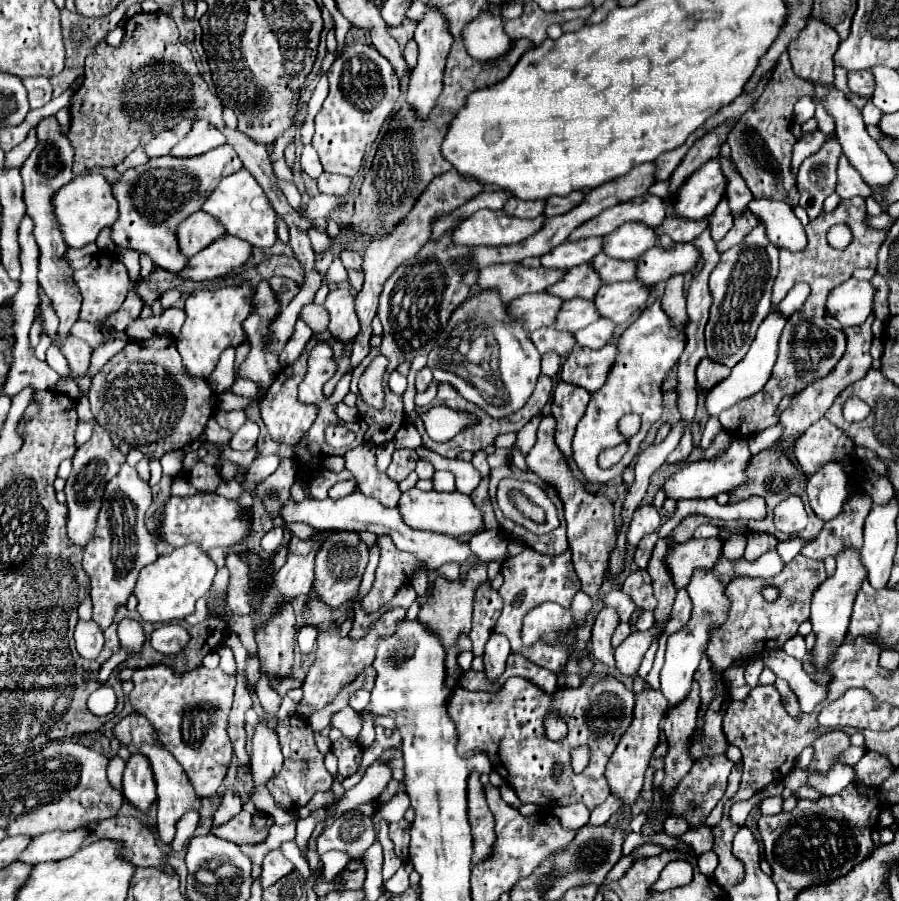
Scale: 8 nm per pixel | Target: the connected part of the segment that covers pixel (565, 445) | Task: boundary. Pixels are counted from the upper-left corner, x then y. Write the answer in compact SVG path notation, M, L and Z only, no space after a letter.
M558 382L554 394L552 394L552 416L556 418L556 446L560 448L562 456L572 462L572 436L574 428L584 416L584 410L588 406L590 392L572 386L566 382Z

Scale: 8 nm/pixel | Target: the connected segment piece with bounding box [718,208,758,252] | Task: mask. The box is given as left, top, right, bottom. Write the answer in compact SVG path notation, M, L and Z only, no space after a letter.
M744 208L744 212L734 218L732 230L718 242L718 252L726 252L726 250L732 248L734 244L740 244L740 240L744 240L744 236L746 236L756 224L758 224L756 216L752 216L752 212L748 212L748 208Z

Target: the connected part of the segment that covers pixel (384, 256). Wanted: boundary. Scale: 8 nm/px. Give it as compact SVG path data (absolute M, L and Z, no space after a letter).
M450 170L442 176L438 176L436 180L432 180L432 184L424 190L424 196L420 196L420 200L416 202L414 210L384 238L372 238L366 254L364 254L364 288L358 292L356 296L356 312L360 318L360 332L354 340L354 352L352 352L352 370L366 358L366 354L370 352L370 336L372 336L372 318L376 316L378 310L378 296L384 288L384 280L388 280L388 276L400 266L404 264L404 260L412 260L412 256L416 256L416 252L420 252L420 248L428 242L430 238L430 226L432 222L446 212L452 212L454 208L462 206L468 196L476 196L482 190L480 184L476 184L476 180L468 180L468 178L460 178L458 172Z

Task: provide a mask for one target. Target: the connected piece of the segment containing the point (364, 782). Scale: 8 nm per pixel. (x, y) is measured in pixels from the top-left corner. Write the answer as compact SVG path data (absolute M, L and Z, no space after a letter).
M380 760L372 762L372 764L366 768L362 780L360 780L352 790L348 790L348 792L344 794L342 802L336 806L336 812L327 820L324 829L330 827L333 821L340 817L340 814L344 814L346 810L354 810L354 808L360 806L360 804L376 802L378 796L382 794L382 790L386 788L386 784L390 782L390 778L392 778L392 772L390 772L390 768L388 768L384 762L380 762Z

